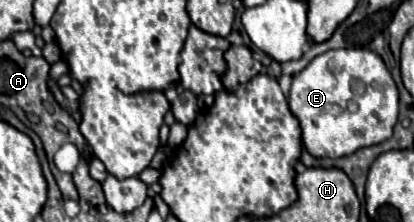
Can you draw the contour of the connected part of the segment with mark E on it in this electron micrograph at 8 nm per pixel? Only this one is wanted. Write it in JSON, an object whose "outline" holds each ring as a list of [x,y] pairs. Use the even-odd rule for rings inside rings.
{"outline":[[[338,48],[316,56],[302,72],[294,74],[288,104],[300,120],[304,148],[314,158],[342,158],[360,148],[380,144],[392,136],[392,128],[398,122],[398,88],[392,74],[376,52],[362,48]]]}

